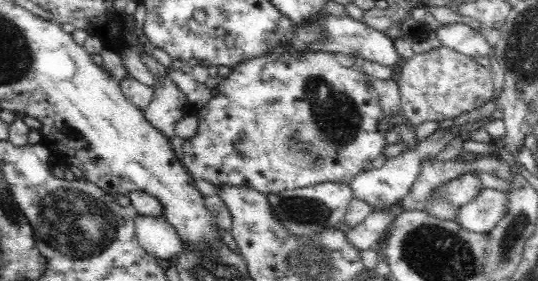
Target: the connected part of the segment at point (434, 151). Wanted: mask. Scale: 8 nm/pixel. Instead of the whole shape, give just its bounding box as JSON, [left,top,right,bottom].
[348,98,499,210]

